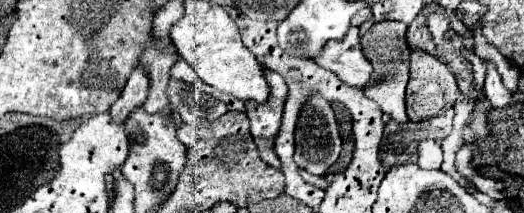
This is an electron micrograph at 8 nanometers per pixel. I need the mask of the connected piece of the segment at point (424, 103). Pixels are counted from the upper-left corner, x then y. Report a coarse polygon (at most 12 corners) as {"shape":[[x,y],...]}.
{"shape":[[412,50],[406,110],[412,122],[444,114],[460,90],[432,54]]}

